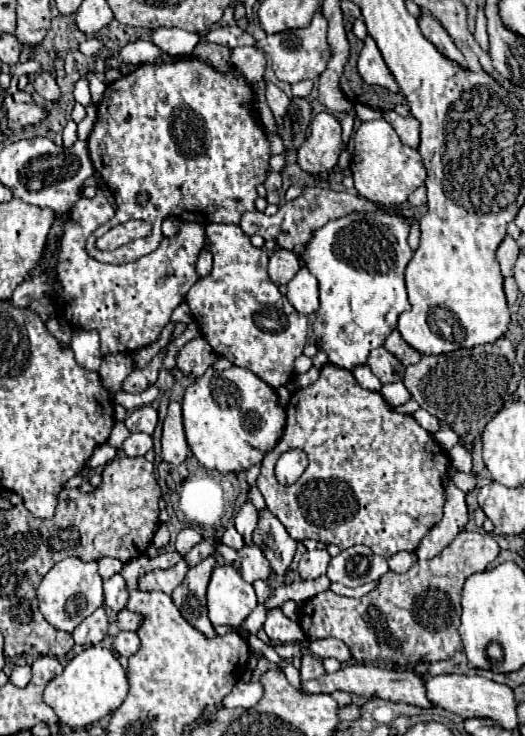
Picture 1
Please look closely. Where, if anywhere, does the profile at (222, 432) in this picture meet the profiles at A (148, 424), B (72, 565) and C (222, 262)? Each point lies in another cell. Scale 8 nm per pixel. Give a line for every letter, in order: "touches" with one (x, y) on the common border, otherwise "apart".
A: apart
B: apart
C: touches (256, 376)

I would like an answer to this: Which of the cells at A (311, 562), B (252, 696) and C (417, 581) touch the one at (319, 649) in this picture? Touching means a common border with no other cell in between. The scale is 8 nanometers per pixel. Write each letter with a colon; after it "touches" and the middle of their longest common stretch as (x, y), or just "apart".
A: apart
B: apart
C: touches (340, 640)

